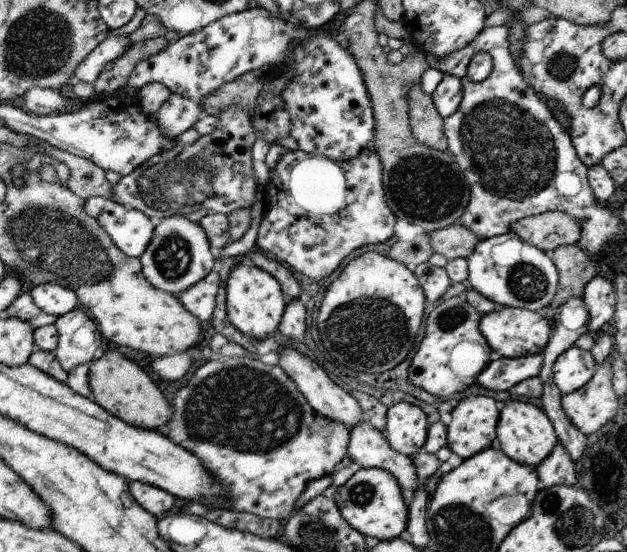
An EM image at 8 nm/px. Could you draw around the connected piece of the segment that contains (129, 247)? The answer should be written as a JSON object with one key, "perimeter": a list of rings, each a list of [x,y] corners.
{"perimeter":[[[95,196],[86,200],[85,211],[93,216],[101,225],[103,229],[113,239],[114,244],[127,257],[138,258],[150,245],[150,241],[154,237],[154,226],[156,222],[151,221],[147,214],[135,208],[128,208],[120,204],[117,200],[111,198],[104,198]]]}

